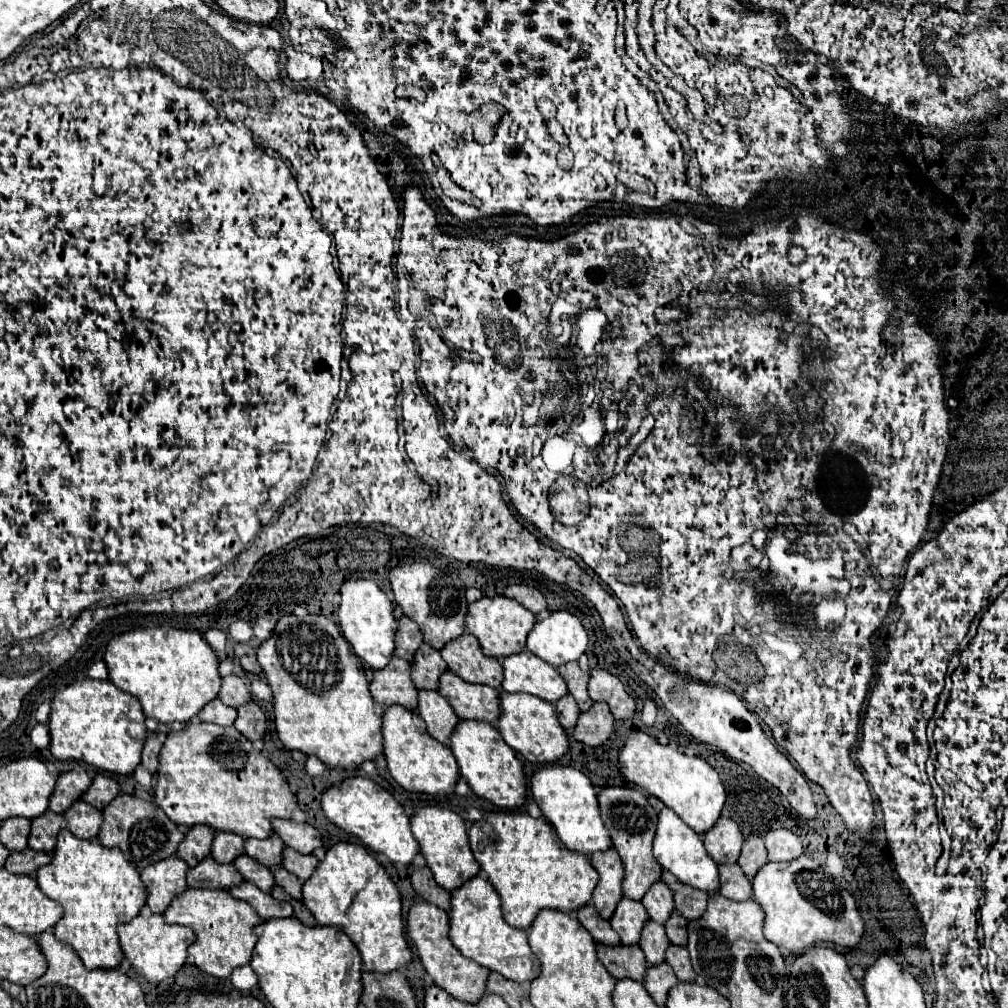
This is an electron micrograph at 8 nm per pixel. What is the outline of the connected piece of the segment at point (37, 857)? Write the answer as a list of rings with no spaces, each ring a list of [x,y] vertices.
[[[23,849],[23,851],[13,851],[7,861],[5,861],[5,869],[9,869],[11,873],[23,873],[23,875],[33,875],[41,865],[47,865],[47,861],[51,861],[51,855],[45,851],[33,851],[33,849]]]

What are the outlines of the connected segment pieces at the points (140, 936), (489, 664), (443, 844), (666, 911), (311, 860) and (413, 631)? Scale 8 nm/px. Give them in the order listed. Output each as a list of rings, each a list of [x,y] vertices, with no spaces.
[[[137,915],[135,919],[121,923],[117,927],[117,933],[119,933],[119,945],[123,949],[125,959],[139,975],[143,975],[151,983],[159,983],[173,977],[179,971],[179,967],[185,963],[187,945],[193,941],[193,929],[165,923],[161,915],[151,915],[149,919]]]
[[[463,633],[455,641],[449,641],[441,649],[441,657],[447,667],[465,681],[483,683],[499,689],[503,681],[503,669],[499,659],[487,657],[479,649],[479,641],[471,633]]]
[[[425,805],[425,807],[419,807],[411,815],[409,821],[411,821],[413,835],[421,847],[421,855],[425,857],[429,869],[433,871],[435,881],[443,889],[447,889],[447,891],[457,889],[459,885],[463,885],[463,881],[471,879],[471,875],[475,877],[479,873],[479,863],[475,861],[471,847],[469,847],[465,821],[457,813],[453,813],[451,809],[445,809],[445,807]]]
[[[663,881],[653,883],[649,887],[649,891],[643,895],[641,903],[647,909],[649,917],[653,921],[659,921],[659,923],[665,923],[667,917],[671,915],[671,911],[673,911],[673,895]]]
[[[285,847],[285,849],[283,849],[281,865],[283,865],[289,873],[293,873],[293,875],[297,875],[299,879],[305,881],[305,879],[313,873],[313,869],[315,869],[315,865],[317,865],[317,857],[315,857],[315,855],[303,855],[303,853],[297,853],[297,851],[291,849],[291,847]]]
[[[401,615],[397,617],[397,631],[395,631],[395,655],[403,657],[405,661],[413,659],[413,653],[423,643],[423,635],[415,621]]]

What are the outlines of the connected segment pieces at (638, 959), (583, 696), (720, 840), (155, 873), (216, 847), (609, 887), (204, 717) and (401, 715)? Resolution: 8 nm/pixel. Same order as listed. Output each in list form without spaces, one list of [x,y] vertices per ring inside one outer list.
[[[597,943],[597,957],[605,965],[605,969],[621,979],[621,977],[631,977],[641,981],[647,969],[647,959],[643,957],[643,951],[639,945],[599,945]]]
[[[575,661],[561,665],[561,667],[559,667],[559,673],[561,673],[561,677],[565,679],[567,689],[569,689],[569,693],[575,697],[579,709],[581,709],[581,711],[587,711],[587,709],[593,705],[593,701],[591,701],[589,695],[587,695],[587,677],[589,677],[589,675],[587,675],[585,671],[581,671]]]
[[[719,817],[717,823],[703,833],[703,843],[707,853],[717,863],[735,863],[741,853],[743,833],[733,819]]]
[[[167,857],[153,865],[147,865],[141,871],[141,881],[147,887],[147,905],[153,913],[163,913],[163,909],[171,903],[171,897],[181,893],[187,873],[187,863],[179,857]]]
[[[217,831],[213,845],[211,845],[211,857],[219,863],[231,863],[233,857],[243,855],[243,837],[227,831]]]
[[[609,847],[605,853],[591,855],[591,865],[599,873],[597,887],[593,891],[591,903],[601,913],[601,917],[611,919],[611,913],[615,911],[615,905],[619,903],[619,897],[623,897],[621,891],[621,877],[623,877],[623,865],[613,847]]]
[[[213,699],[209,701],[197,715],[201,721],[207,721],[207,723],[215,723],[215,725],[233,725],[235,717],[237,717],[237,709],[235,707],[227,707],[223,705],[219,699]]]
[[[389,705],[383,713],[383,755],[391,777],[407,791],[451,793],[459,779],[451,749],[427,733],[417,711],[405,709],[403,705]]]

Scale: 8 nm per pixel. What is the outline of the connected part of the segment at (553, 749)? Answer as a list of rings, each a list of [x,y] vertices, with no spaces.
[[[499,691],[499,705],[501,713],[497,719],[497,729],[503,737],[503,741],[519,751],[525,759],[533,763],[553,763],[561,759],[561,755],[567,753],[569,741],[565,729],[557,721],[557,713],[553,703],[547,703],[535,695],[527,693],[507,693]]]

